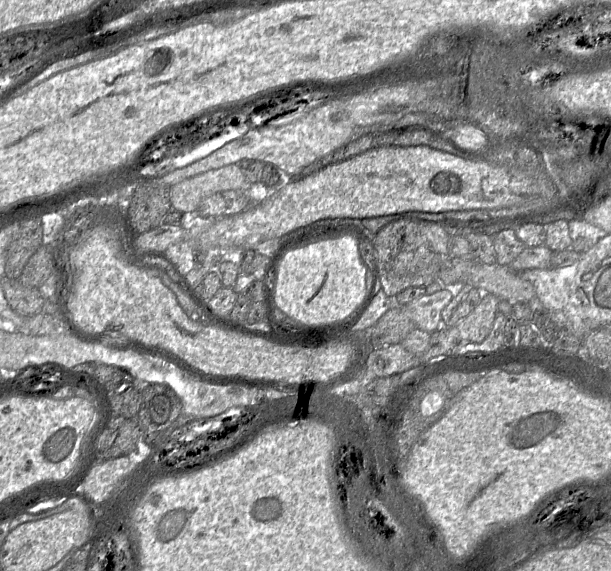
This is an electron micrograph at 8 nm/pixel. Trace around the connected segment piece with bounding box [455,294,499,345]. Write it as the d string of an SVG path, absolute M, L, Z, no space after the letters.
M483 294L480 303L455 327L458 331L458 345L481 343L490 333L497 314L499 299L494 295Z

